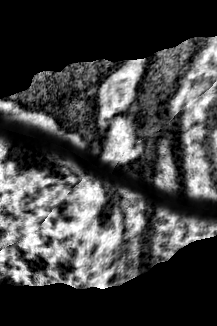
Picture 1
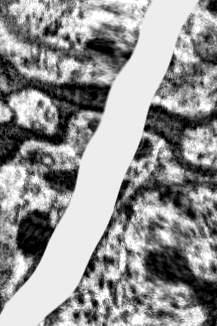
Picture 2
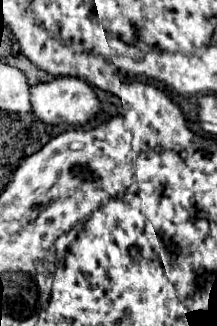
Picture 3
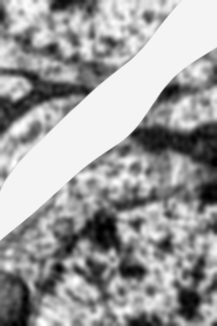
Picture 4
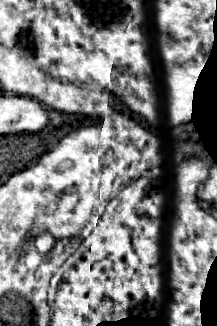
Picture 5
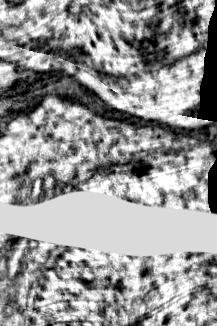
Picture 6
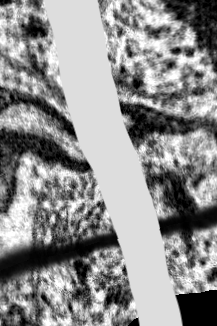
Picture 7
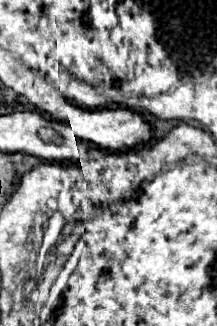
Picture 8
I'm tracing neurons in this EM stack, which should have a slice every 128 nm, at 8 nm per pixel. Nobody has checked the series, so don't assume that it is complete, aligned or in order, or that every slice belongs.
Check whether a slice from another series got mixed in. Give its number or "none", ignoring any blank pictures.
none

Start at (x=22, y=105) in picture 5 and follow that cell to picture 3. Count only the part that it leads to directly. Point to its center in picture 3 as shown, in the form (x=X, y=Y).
(x=62, y=100)

